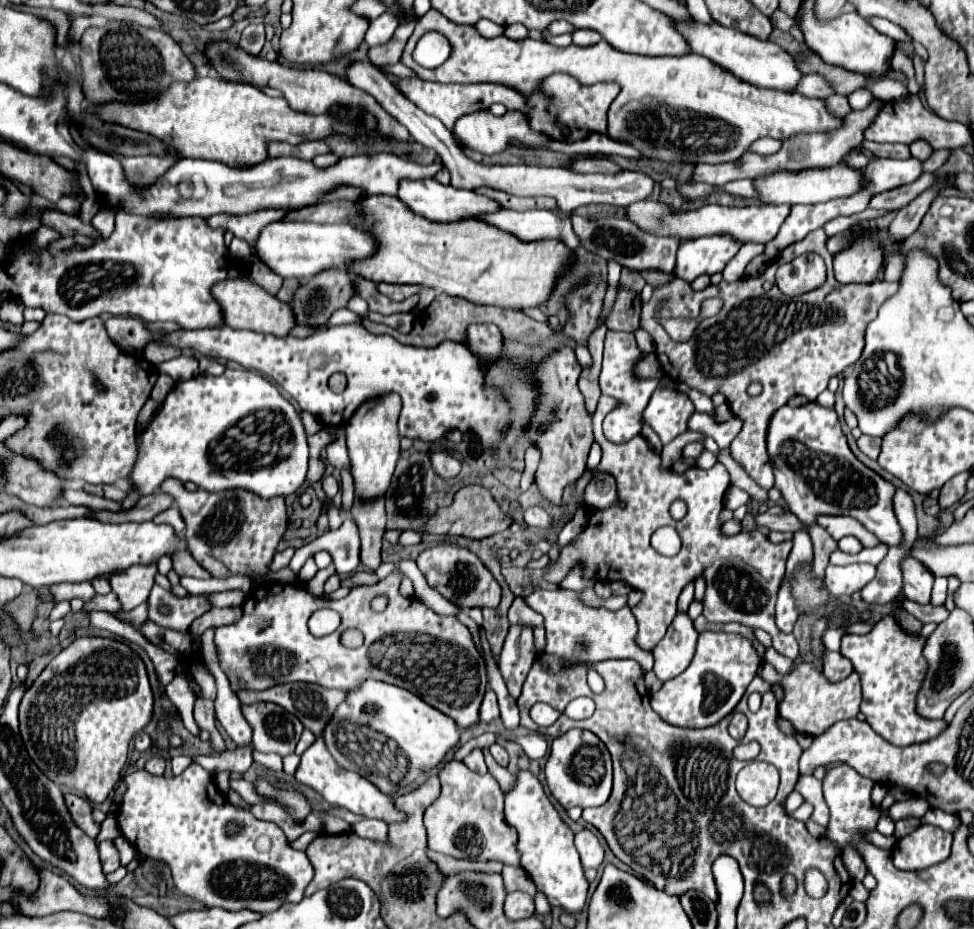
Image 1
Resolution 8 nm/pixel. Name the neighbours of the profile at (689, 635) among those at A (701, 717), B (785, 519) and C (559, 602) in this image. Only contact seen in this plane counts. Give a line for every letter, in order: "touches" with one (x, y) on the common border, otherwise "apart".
A: touches (689, 663)
B: apart
C: touches (653, 659)

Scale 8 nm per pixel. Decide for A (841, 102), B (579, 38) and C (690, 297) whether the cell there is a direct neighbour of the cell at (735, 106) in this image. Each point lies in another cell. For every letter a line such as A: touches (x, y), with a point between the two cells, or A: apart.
A: touches (829, 110)
B: touches (587, 45)
C: apart

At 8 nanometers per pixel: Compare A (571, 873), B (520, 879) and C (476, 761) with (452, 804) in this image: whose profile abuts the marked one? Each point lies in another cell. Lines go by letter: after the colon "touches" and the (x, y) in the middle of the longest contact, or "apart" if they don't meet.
A: touches (514, 829)
B: touches (512, 864)
C: touches (473, 769)

